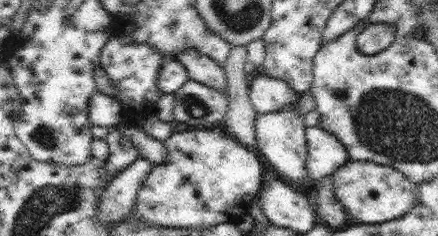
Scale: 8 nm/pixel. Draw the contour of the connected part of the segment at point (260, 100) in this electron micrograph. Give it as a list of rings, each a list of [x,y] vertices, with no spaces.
[[[260,71],[251,79],[249,86],[250,101],[257,114],[281,112],[288,106],[296,106],[300,95],[283,80],[271,78]]]

